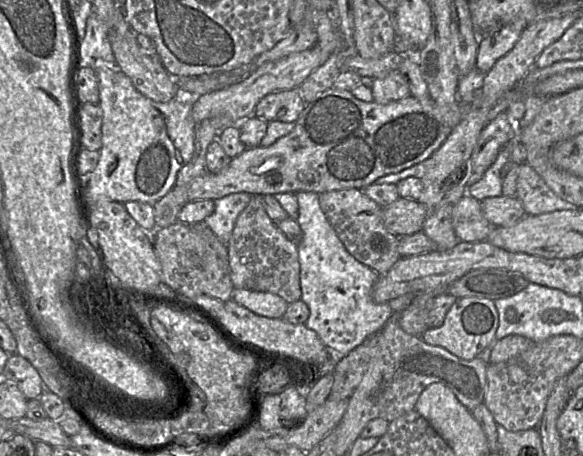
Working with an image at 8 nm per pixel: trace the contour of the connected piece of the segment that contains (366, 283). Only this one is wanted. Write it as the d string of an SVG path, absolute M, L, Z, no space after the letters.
M300 191L296 193L296 197L298 201L296 221L303 232L302 240L297 245L300 264L300 299L310 310L309 317L304 324L316 332L333 355L341 358L361 345L368 337L380 332L394 312L388 303L379 304L373 300L372 289L379 275L348 252L320 207L319 194Z

